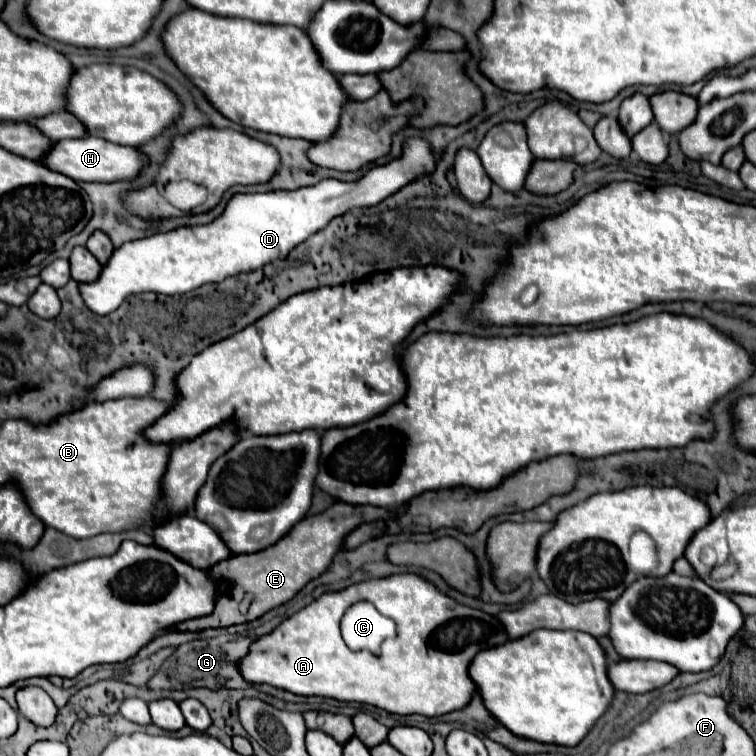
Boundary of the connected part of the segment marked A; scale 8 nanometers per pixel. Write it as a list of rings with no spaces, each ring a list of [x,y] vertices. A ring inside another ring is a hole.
[[[408,572],[408,574],[392,574],[376,580],[364,580],[344,590],[322,594],[312,604],[296,612],[294,616],[286,618],[274,632],[258,638],[252,644],[250,654],[246,656],[246,660],[242,660],[240,666],[242,666],[242,676],[254,684],[266,682],[302,696],[330,696],[346,702],[366,702],[394,714],[422,714],[432,718],[432,716],[442,716],[460,710],[472,700],[478,688],[468,674],[470,662],[480,650],[506,644],[508,640],[510,636],[506,634],[506,628],[496,616],[460,604],[448,594],[440,592],[430,580],[422,578],[420,574]],[[358,600],[372,602],[382,614],[396,620],[398,642],[400,642],[398,658],[382,658],[382,656],[376,658],[370,652],[352,652],[344,644],[340,636],[340,628],[336,626],[340,624],[344,610]]]

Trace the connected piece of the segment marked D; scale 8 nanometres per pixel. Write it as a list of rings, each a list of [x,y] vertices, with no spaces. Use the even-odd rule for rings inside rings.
[[[408,138],[404,142],[404,154],[398,160],[392,160],[384,166],[372,168],[366,176],[362,176],[356,182],[342,182],[342,180],[322,180],[316,186],[306,186],[298,190],[272,190],[262,194],[234,194],[220,218],[216,218],[212,224],[206,226],[182,226],[170,232],[154,234],[148,238],[132,240],[122,244],[114,250],[110,262],[102,268],[102,274],[96,282],[90,284],[78,284],[80,296],[86,302],[86,306],[92,312],[98,314],[110,314],[114,312],[122,300],[130,294],[138,292],[160,292],[160,294],[186,294],[190,290],[200,288],[208,282],[222,282],[228,276],[236,276],[240,272],[254,272],[266,264],[272,264],[276,260],[284,260],[290,250],[294,250],[300,242],[322,230],[334,216],[342,216],[348,210],[364,208],[364,206],[376,206],[390,194],[398,192],[408,182],[416,180],[418,176],[426,176],[436,168],[432,148],[422,138]]]

